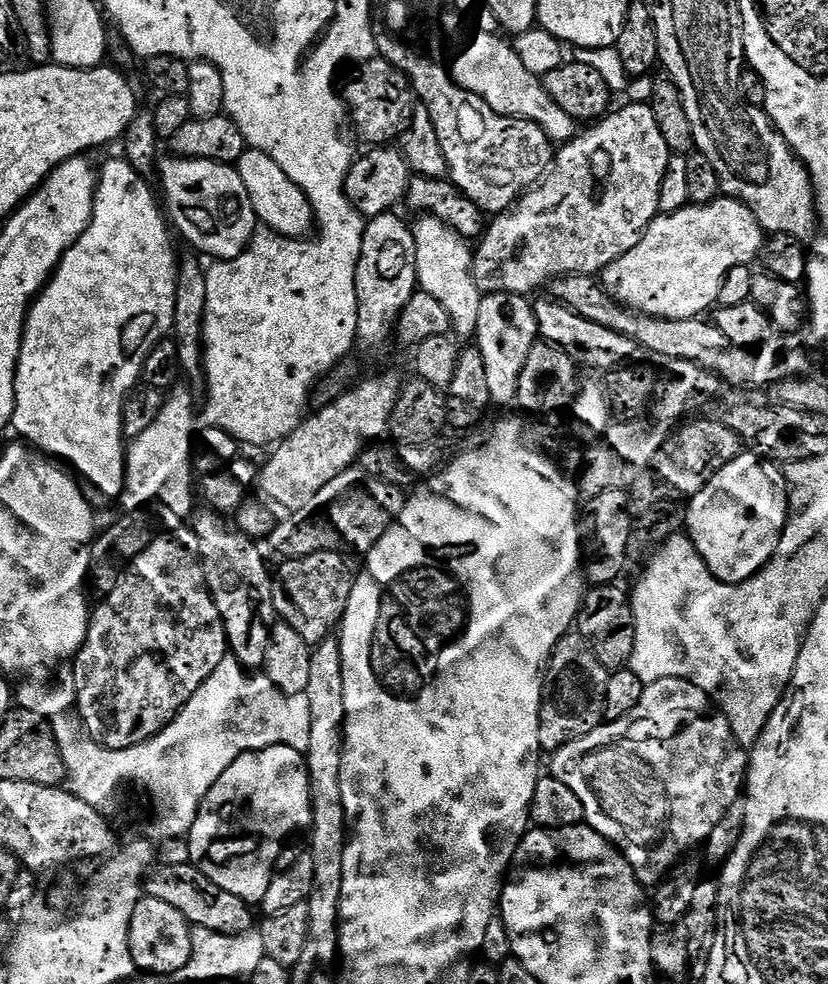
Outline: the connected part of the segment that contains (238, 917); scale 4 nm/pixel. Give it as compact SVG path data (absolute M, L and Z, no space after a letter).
M157 863L144 877L143 895L174 906L174 910L178 910L178 914L182 914L182 918L186 918L193 928L205 928L231 936L253 931L258 920L258 916L252 913L255 912L253 905L238 898L238 894L230 894L230 890L222 890L218 882L210 882L210 878L206 878L206 874L202 874L195 864L183 863Z

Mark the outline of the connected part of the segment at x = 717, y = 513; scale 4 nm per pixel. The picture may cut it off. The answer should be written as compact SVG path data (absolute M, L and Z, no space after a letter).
M735 456L710 477L688 504L687 535L692 537L692 545L708 569L722 582L741 584L749 580L761 572L776 553L790 515L786 476L776 468L779 467L763 456Z

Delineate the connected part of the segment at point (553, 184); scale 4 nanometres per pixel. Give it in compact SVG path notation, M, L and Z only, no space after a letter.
M651 103L628 104L625 108L609 111L603 118L595 121L584 133L576 134L567 143L561 143L558 151L547 172L544 173L539 184L528 189L521 195L515 204L509 207L507 212L502 212L491 217L490 223L485 227L478 243L472 253L472 263L474 265L474 275L477 281L492 280L491 291L512 292L516 296L525 298L531 297L531 292L540 287L544 282L550 282L561 276L596 276L603 273L610 262L614 262L626 250L630 250L640 240L648 223L656 219L660 212L658 194L662 186L662 174L666 174L668 165L669 151L666 146L666 138L662 138L662 130L658 130L658 118L654 118L654 110Z

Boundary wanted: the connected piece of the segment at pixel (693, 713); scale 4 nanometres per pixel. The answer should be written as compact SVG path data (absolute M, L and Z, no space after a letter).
M662 678L645 687L642 702L638 702L638 706L634 706L634 710L630 710L616 720L608 720L600 724L590 734L586 734L551 753L550 774L554 778L558 778L558 782L570 786L570 790L574 790L574 794L578 794L584 807L584 819L588 827L594 829L598 834L602 834L628 859L628 865L632 867L634 874L640 879L640 883L645 886L655 886L672 871L677 861L691 853L688 851L695 844L696 847L703 845L704 841L708 839L710 830L714 830L714 826L718 826L722 814L726 814L726 810L730 810L730 806L734 806L734 802L741 799L746 788L748 758L749 753L741 748L739 742L734 738L734 730L730 730L730 722L720 713L719 708L712 703L712 699L705 692L698 690L698 686L694 686L682 678Z

